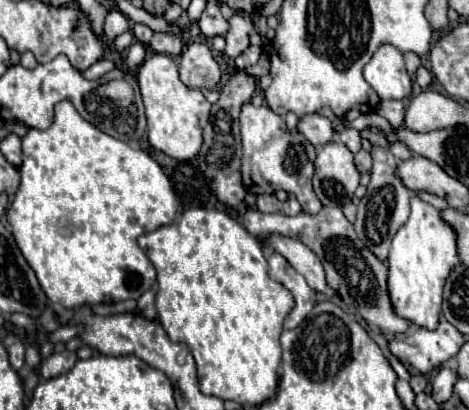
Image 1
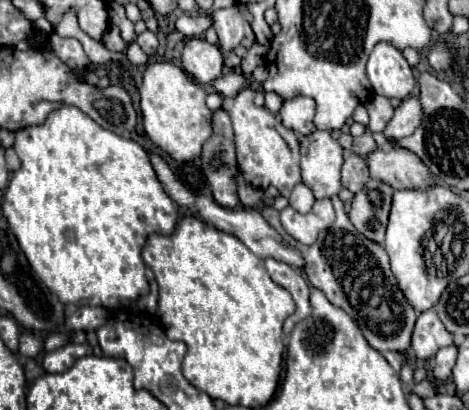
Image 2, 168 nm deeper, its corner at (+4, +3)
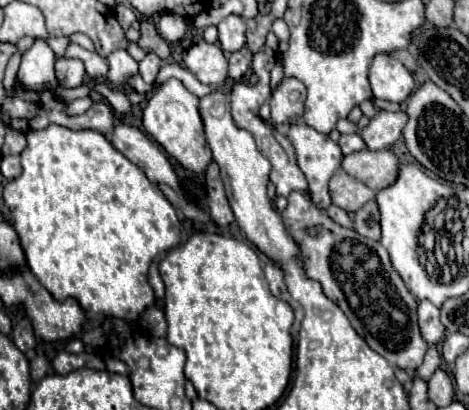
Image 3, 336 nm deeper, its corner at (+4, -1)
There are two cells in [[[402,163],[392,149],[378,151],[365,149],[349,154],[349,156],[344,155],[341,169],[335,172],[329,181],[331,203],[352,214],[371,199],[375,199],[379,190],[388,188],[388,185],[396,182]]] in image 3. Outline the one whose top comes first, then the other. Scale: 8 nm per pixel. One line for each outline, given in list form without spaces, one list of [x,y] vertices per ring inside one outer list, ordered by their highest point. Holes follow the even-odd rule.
[[[365,149],[344,155],[341,169],[377,193],[396,182],[402,163],[392,149]]]
[[[339,169],[332,175],[329,181],[329,191],[331,203],[350,214],[363,207],[371,199],[375,199],[377,194],[375,190],[360,183],[360,180],[348,175],[343,169]]]

